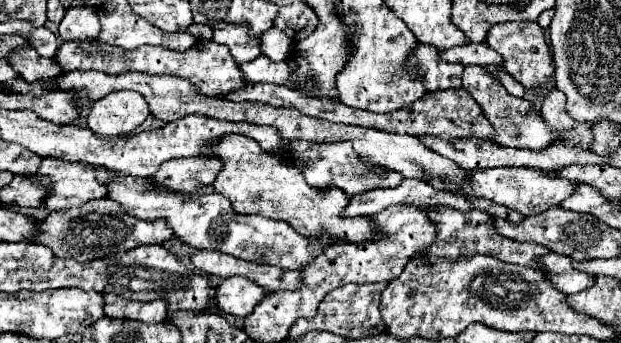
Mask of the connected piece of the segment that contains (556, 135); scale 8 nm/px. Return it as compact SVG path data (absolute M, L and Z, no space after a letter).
M468 66L462 74L462 82L464 82L464 88L480 104L484 116L488 116L490 124L496 128L496 136L492 136L492 140L496 144L510 146L510 148L544 150L548 144L552 144L552 140L564 140L564 144L568 144L570 148L572 146L592 148L592 128L590 128L590 124L578 122L576 128L570 128L568 132L552 132L552 128L548 128L548 124L544 124L544 118L538 116L538 112L536 112L536 108L530 100L522 100L522 98L508 94L506 88L500 82L496 82L496 78L492 78L482 66Z

